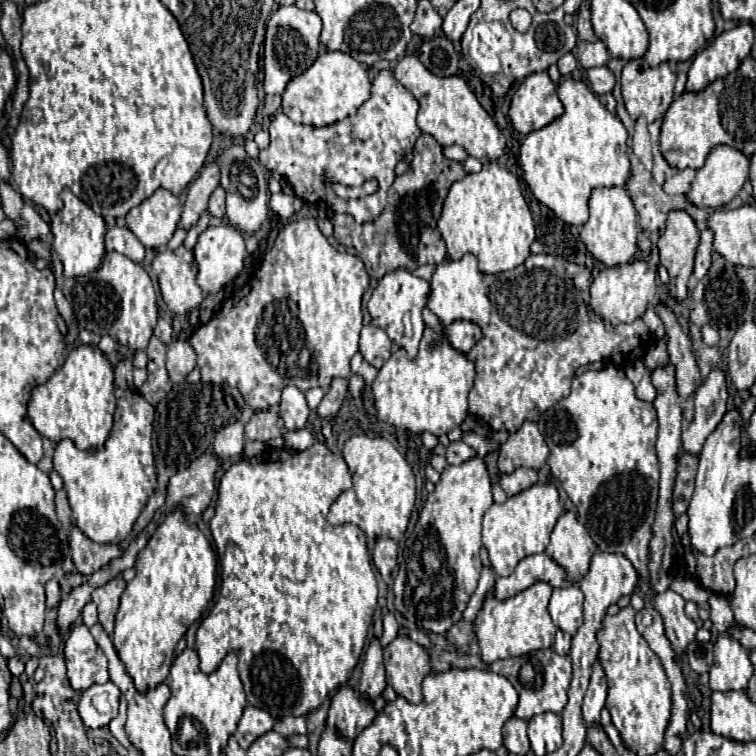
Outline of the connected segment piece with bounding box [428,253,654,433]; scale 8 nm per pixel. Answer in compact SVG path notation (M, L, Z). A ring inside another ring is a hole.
M470 253L458 261L446 259L436 265L430 279L430 311L442 321L442 325L464 319L482 327L482 339L466 355L476 365L474 387L468 395L470 415L484 421L492 431L514 433L524 421L536 421L542 411L570 395L570 381L578 367L594 361L624 365L626 361L646 355L654 337L644 321L636 319L630 325L610 327L604 319L598 319L598 315L590 311L590 283L592 275L586 267L568 263L564 257L556 255L530 255L524 265L496 275L482 273L476 257Z

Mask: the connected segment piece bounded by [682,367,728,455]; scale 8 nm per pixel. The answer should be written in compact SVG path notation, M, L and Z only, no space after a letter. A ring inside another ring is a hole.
M716 367L704 379L700 389L696 391L696 415L692 425L682 431L682 449L686 453L698 455L706 437L716 429L726 413L728 401L728 377Z

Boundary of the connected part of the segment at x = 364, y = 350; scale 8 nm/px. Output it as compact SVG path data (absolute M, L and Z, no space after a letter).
M364 325L362 331L360 331L360 353L362 357L374 365L376 369L380 369L386 359L390 359L390 347L392 347L392 341L388 339L388 335L374 327L374 325Z

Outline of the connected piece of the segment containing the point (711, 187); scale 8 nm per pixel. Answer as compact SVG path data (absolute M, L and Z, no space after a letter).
M718 145L710 151L706 163L702 169L698 169L696 179L692 181L692 187L688 191L688 199L694 205L706 205L706 207L722 207L728 201L732 201L744 183L748 181L748 169L750 169L750 157L744 155L742 151L728 147L728 145Z

